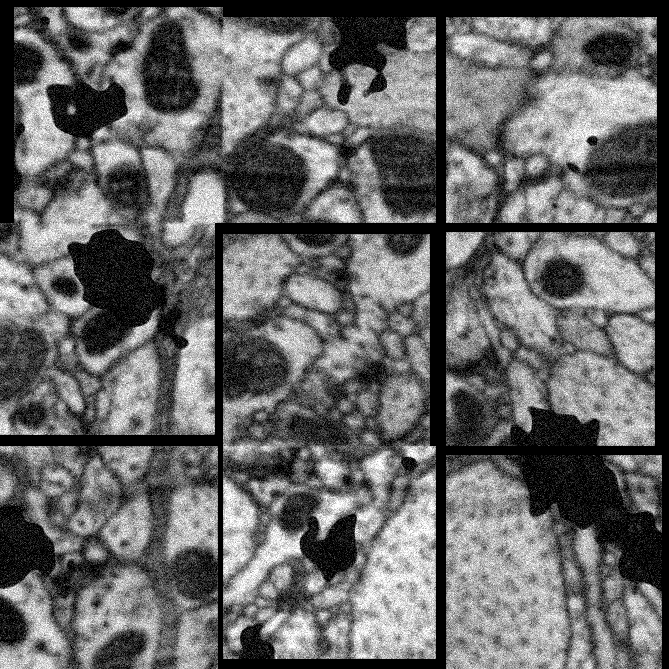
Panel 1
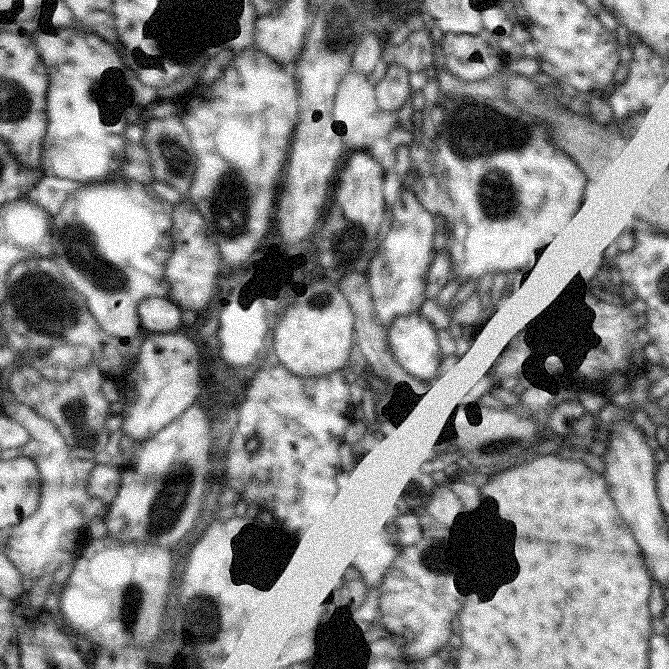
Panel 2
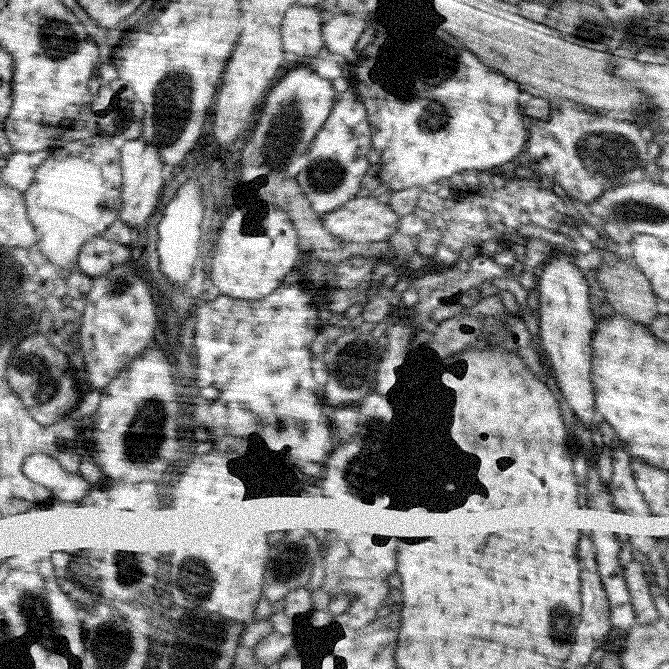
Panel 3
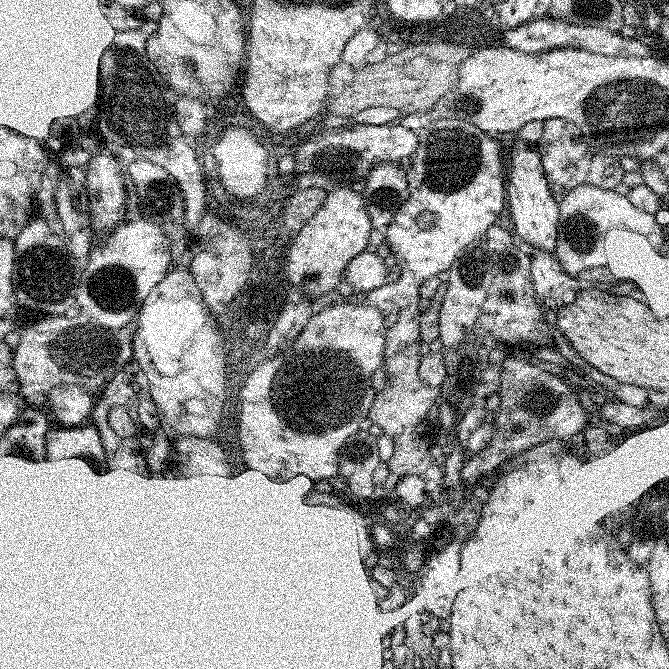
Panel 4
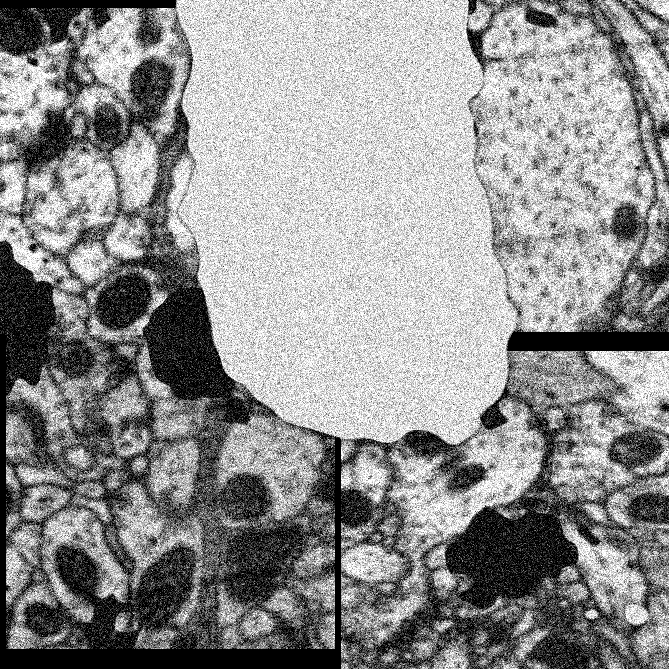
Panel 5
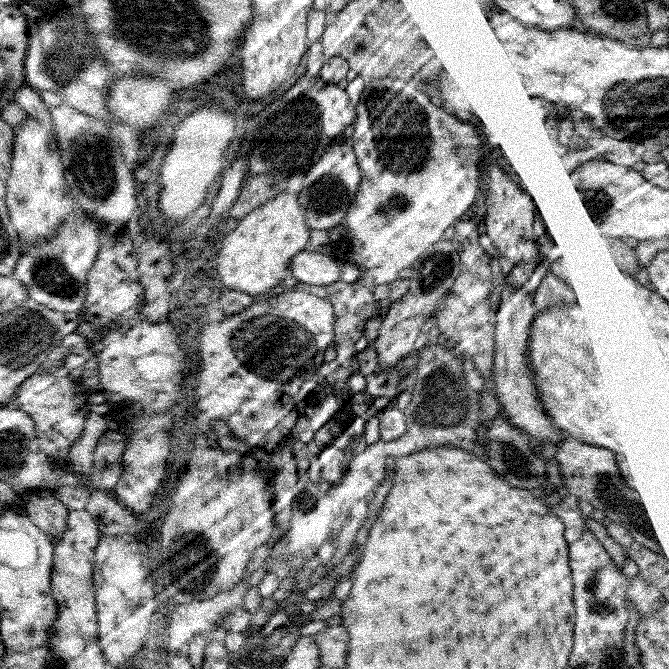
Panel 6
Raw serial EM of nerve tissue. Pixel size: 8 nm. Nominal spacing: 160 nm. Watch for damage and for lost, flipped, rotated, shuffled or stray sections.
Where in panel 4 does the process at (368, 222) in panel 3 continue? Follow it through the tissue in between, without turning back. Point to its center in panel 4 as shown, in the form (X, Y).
(366, 271)

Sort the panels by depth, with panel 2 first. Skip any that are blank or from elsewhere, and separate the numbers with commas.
2, 3, 5, 1, 6, 4

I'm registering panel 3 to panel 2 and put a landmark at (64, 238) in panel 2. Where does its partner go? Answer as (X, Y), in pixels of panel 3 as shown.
(25, 211)

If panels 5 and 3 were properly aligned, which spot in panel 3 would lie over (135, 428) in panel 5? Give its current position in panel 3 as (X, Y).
(101, 448)

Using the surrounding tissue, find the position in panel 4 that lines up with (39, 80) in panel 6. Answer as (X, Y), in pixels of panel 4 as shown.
(113, 131)

